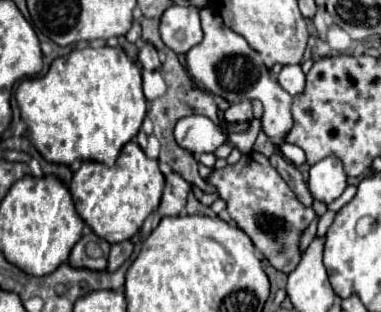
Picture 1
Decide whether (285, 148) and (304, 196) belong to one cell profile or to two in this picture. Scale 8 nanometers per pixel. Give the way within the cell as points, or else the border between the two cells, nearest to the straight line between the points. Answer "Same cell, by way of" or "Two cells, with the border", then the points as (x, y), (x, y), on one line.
Two cells, with the border (278, 152), (281, 152), (284, 155), (284, 158), (288, 160), (288, 162), (291, 162), (293, 165), (296, 165), (298, 168), (301, 168)

